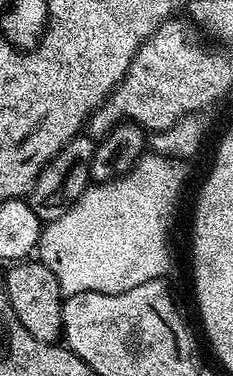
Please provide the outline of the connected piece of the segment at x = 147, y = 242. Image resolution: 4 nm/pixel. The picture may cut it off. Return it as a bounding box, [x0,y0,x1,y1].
[38,154,189,297]

